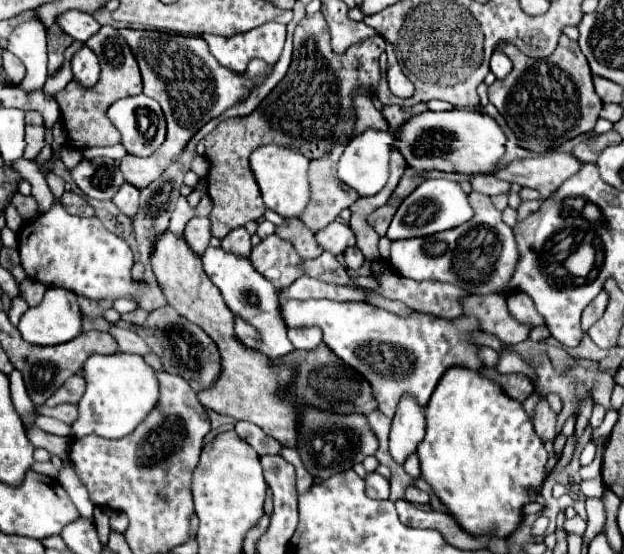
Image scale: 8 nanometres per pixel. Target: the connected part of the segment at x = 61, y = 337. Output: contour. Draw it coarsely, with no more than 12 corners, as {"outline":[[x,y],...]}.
{"outline":[[48,288],[18,330],[30,344],[56,346],[80,334],[76,294]]}

